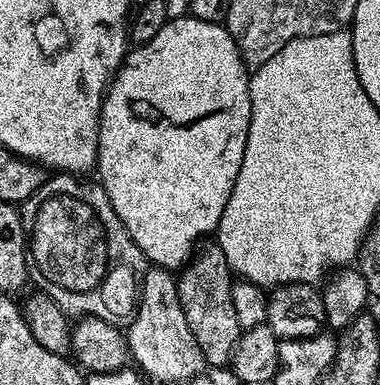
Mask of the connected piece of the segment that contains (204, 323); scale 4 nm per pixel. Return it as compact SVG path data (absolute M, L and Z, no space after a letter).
M207 242L190 262L177 272L176 278L180 305L184 309L184 317L188 317L188 329L192 329L196 345L200 345L203 360L209 366L211 363L214 367L225 368L234 355L243 329L236 319L235 306L232 305L232 272L224 257L224 249L220 249L217 242Z

